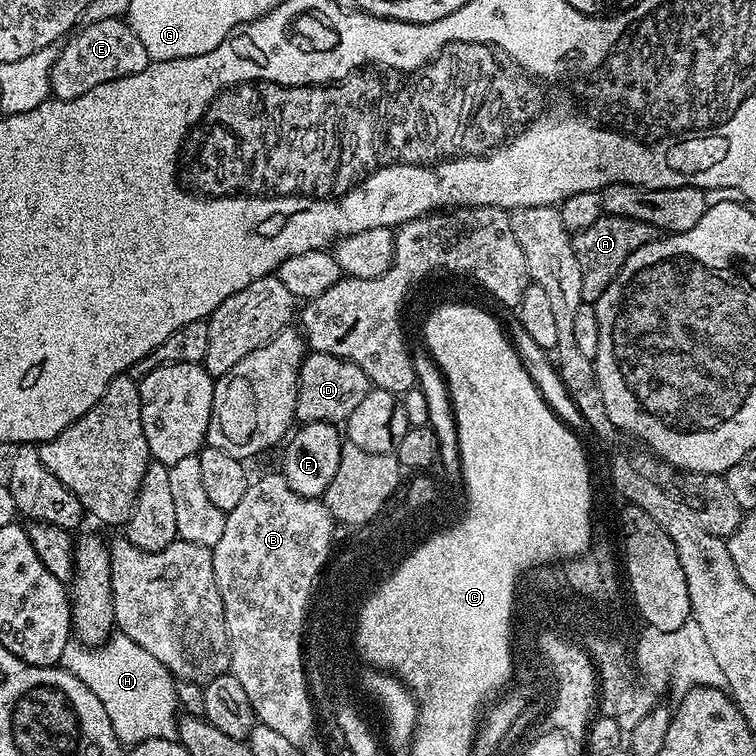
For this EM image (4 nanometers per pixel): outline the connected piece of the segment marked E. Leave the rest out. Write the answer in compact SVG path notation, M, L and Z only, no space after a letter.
M106 18L85 23L63 41L62 47L57 51L50 74L51 95L58 100L78 98L94 90L94 86L102 86L111 80L141 72L150 63L142 42L138 42L134 30L124 18Z

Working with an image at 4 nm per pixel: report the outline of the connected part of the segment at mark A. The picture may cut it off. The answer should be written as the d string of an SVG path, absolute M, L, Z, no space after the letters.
M607 214L600 216L598 222L593 222L587 230L575 233L572 238L574 254L578 258L578 270L582 270L581 301L586 304L598 302L602 294L606 294L606 286L614 282L618 270L642 246L658 239L658 229L646 222L638 222L634 218L618 218Z

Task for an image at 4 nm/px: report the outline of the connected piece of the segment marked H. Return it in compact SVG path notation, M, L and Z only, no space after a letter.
M113 634L96 647L69 642L66 650L62 650L60 664L88 687L102 706L106 706L110 726L121 744L131 746L143 740L163 740L177 735L177 681L154 654L142 650L142 646L129 636Z

